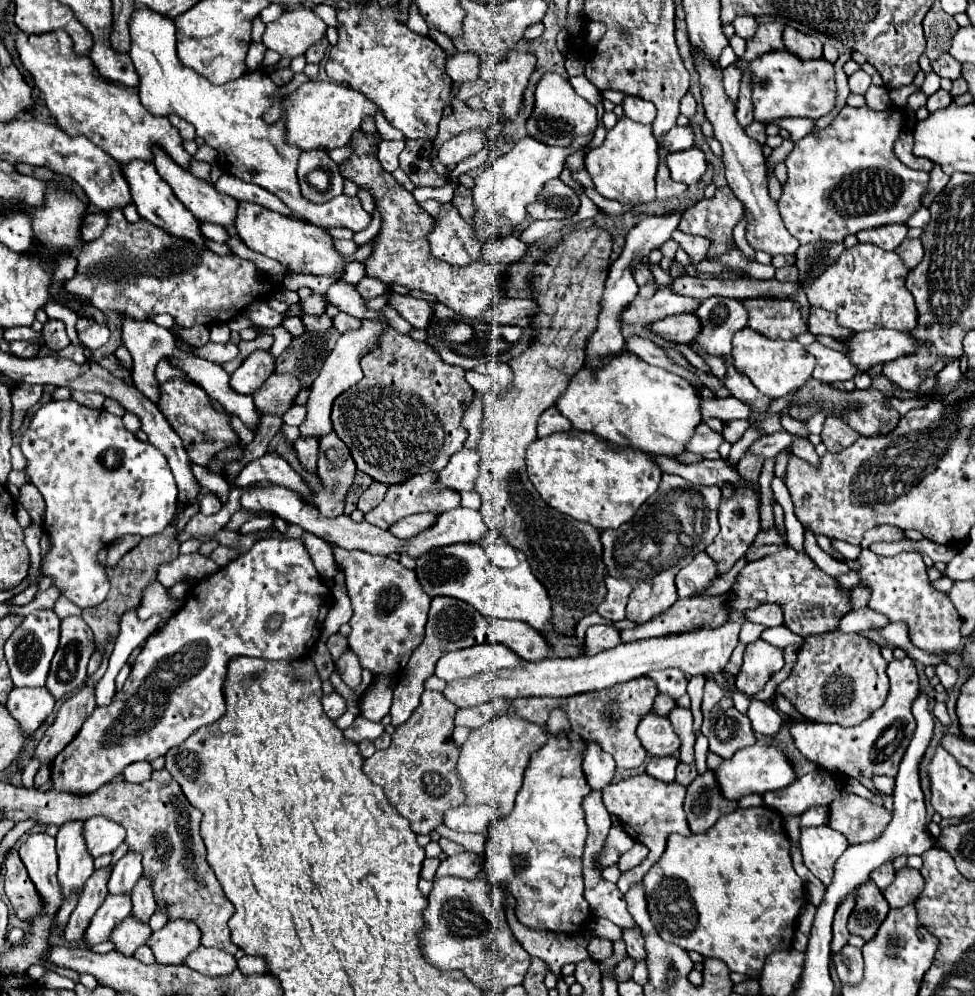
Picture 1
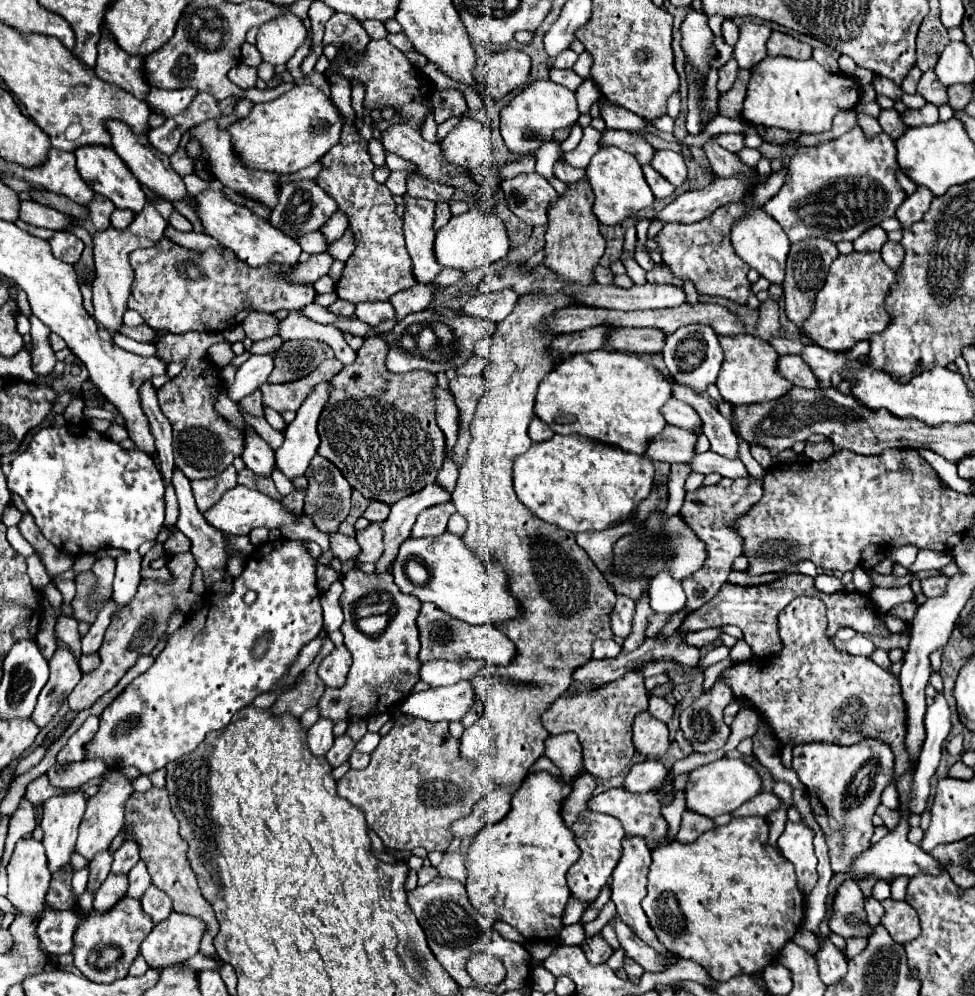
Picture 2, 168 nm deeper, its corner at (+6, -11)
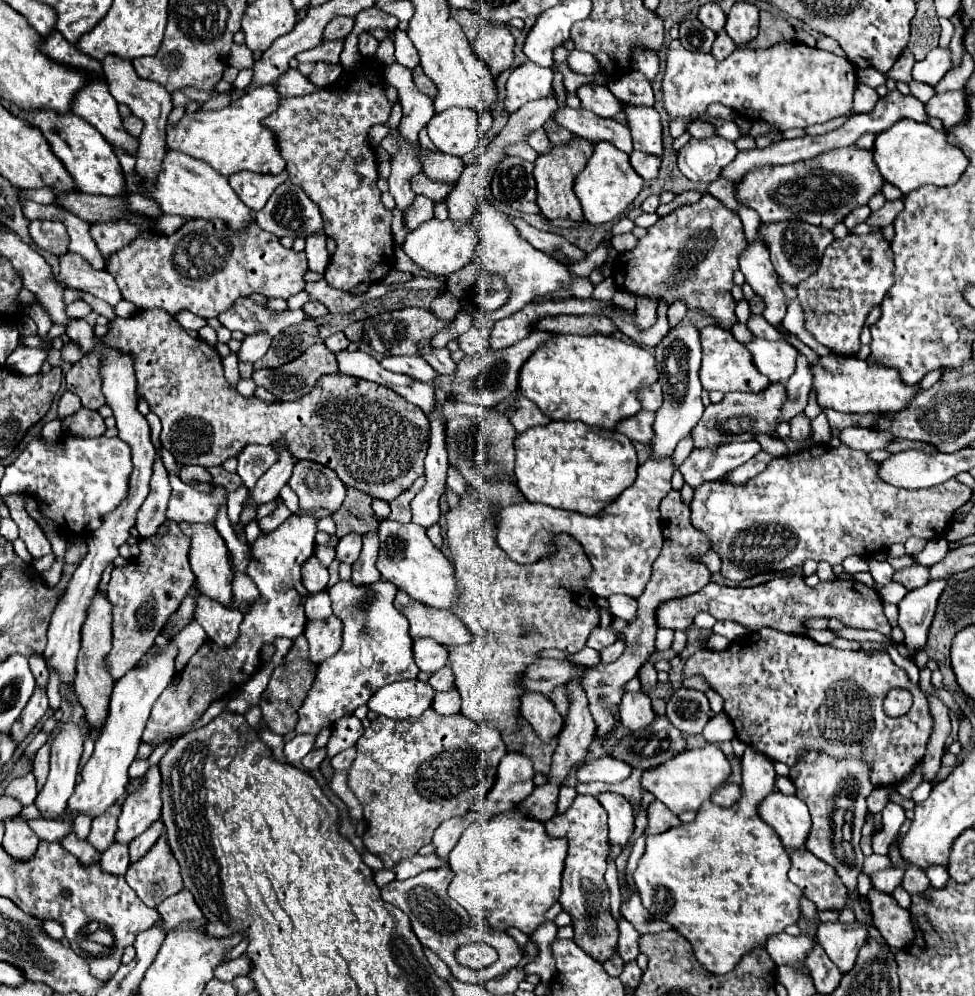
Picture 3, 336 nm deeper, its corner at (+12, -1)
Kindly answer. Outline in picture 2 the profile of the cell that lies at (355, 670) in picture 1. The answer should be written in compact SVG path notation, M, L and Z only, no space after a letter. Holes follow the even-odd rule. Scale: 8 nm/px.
M342 644L338 648L334 648L318 666L318 676L320 680L330 686L330 688L338 688L340 684L344 684L348 668L352 664L352 656L348 652L348 648Z

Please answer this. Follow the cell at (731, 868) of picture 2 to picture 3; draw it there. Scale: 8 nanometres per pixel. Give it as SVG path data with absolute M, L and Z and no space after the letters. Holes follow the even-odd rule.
M748 746L742 756L742 770L742 798L732 808L706 802L706 806L698 810L694 822L648 836L646 852L634 870L634 882L644 908L680 932L692 944L696 960L712 974L726 974L734 970L744 954L754 948L764 948L770 936L780 934L786 926L800 918L798 902L802 898L802 890L798 890L798 886L794 886L788 878L790 856L778 834L758 814L762 798L774 790L776 772L772 760Z

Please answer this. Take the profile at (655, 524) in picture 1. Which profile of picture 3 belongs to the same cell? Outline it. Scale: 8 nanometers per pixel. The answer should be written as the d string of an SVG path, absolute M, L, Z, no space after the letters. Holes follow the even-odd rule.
M618 634L618 640L610 646L610 648L604 648L602 652L600 652L600 656L602 656L602 662L614 662L620 654L622 654L622 650L624 650L624 638L622 638L622 634Z

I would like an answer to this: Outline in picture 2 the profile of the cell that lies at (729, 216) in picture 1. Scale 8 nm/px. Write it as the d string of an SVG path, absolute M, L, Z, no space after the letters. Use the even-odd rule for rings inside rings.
M726 204L708 218L694 224L666 224L656 236L662 262L672 270L676 278L690 280L698 294L722 296L736 304L746 304L746 298L750 294L750 282L746 274L750 268L732 252L732 244L728 240L734 222L744 214L744 204Z

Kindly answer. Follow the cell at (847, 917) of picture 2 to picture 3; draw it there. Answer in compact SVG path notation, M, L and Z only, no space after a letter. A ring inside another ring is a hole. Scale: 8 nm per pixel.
M792 852L788 878L810 898L818 910L842 910L848 900L848 888L836 870L816 858L812 852Z

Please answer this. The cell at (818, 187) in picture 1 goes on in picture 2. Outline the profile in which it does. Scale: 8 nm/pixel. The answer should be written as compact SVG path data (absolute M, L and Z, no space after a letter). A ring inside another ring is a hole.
M860 126L846 132L844 136L830 140L820 146L800 148L798 154L790 160L788 174L784 176L784 184L780 192L770 198L762 208L772 216L782 230L786 232L790 242L798 242L804 238L828 238L834 242L856 240L868 228L880 224L884 218L892 218L900 202L904 202L906 194L896 180L896 146L888 134L878 134L874 140L866 140Z

